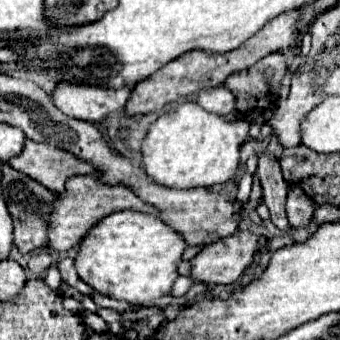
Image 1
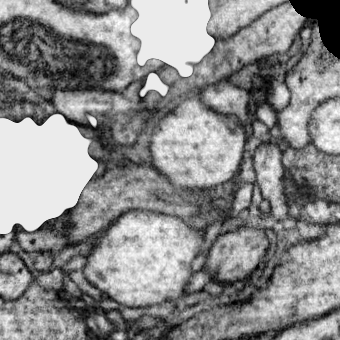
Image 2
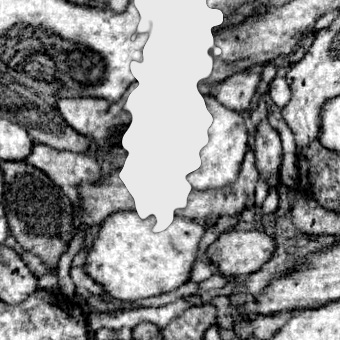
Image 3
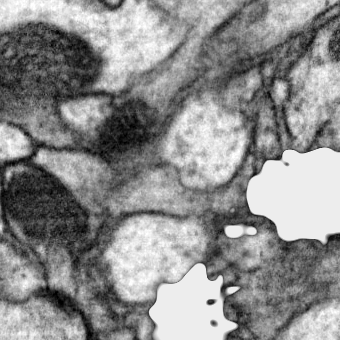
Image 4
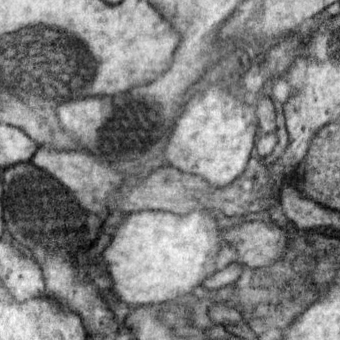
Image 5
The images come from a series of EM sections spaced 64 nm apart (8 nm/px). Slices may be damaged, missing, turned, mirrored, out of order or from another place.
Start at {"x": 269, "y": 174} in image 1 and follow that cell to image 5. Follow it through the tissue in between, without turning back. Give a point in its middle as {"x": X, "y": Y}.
{"x": 267, "y": 115}

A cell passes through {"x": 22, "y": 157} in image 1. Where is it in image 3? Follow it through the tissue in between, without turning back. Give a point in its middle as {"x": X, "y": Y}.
{"x": 67, "y": 170}

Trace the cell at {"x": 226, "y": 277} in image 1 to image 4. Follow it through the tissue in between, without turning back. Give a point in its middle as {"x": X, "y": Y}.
{"x": 247, "y": 247}

